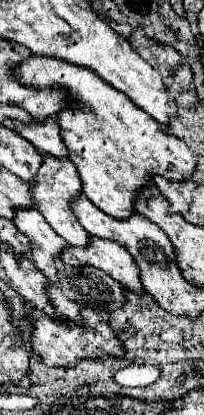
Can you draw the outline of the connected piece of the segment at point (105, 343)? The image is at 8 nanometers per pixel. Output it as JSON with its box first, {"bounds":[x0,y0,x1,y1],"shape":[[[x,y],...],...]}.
{"bounds":[25,306,123,366],"shape":[[[25,306],[27,320],[33,324],[31,348],[43,358],[47,366],[75,366],[83,358],[97,358],[97,356],[123,356],[123,344],[115,336],[113,328],[89,306],[81,308],[81,324],[69,320],[55,320],[47,316],[43,310],[33,306]]]}

